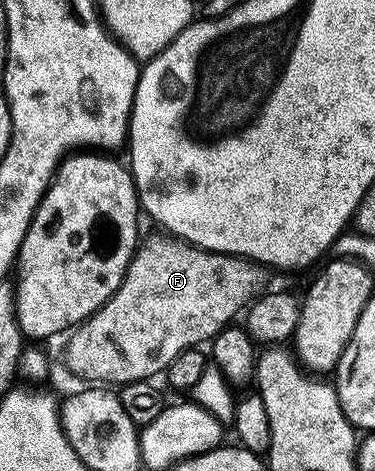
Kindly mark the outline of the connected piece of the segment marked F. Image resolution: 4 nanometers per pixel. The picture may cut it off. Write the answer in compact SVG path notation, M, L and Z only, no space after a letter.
M166 234L155 235L159 236L151 236L148 240L146 237L142 241L119 293L103 307L103 311L92 316L70 337L67 368L73 375L87 380L83 382L94 382L99 386L122 386L135 384L139 380L150 381L155 378L151 376L158 372L159 375L166 373L167 367L180 354L198 349L206 340L207 343L214 341L220 332L232 327L233 322L238 321L235 319L239 311L241 316L260 291L258 288L263 284L265 272L252 261L192 248L183 240L176 240Z

